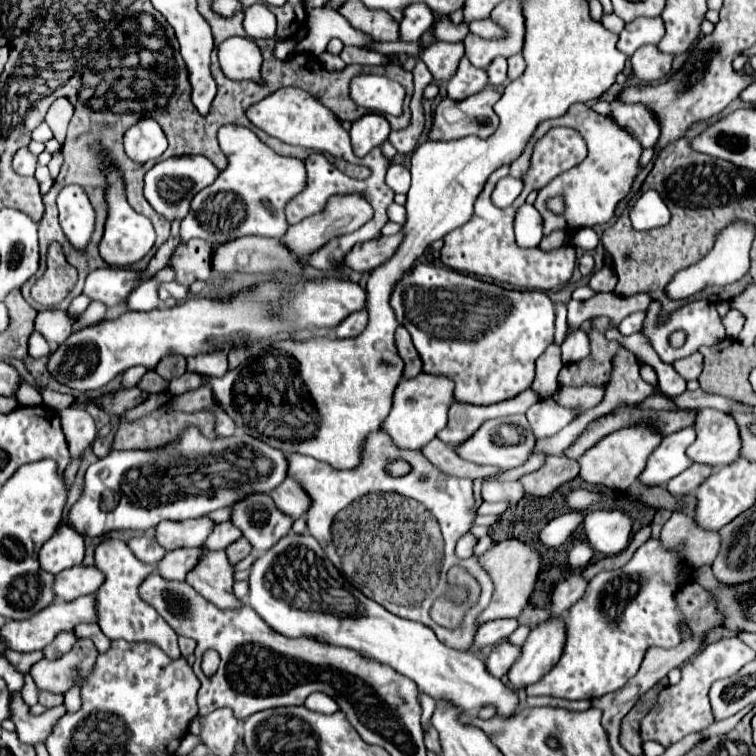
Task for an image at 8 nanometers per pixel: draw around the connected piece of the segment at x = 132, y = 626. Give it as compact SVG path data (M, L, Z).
M104 538L102 544L94 550L94 566L104 574L104 584L96 592L96 616L98 626L110 640L126 640L126 642L152 642L160 650L164 650L172 660L182 658L176 642L174 630L168 622L148 604L138 598L138 586L142 578L154 572L154 566L138 562L130 552L128 544L118 538Z

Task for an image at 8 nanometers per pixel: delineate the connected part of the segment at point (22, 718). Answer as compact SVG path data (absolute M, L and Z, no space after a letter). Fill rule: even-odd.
M14 694L14 710L12 710L12 722L16 724L16 732L24 744L44 744L46 738L52 734L58 720L66 714L62 706L50 710L50 716L30 716L28 706L24 704L22 696Z

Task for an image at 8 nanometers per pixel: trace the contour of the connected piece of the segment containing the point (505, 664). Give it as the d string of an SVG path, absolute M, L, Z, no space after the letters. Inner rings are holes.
M504 640L498 646L494 646L490 656L486 658L486 670L494 678L502 678L510 670L510 666L512 666L514 658L518 658L518 654L520 654L520 648L512 646L508 640Z

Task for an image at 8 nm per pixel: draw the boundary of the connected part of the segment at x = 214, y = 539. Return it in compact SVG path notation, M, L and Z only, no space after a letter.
M220 522L212 528L204 546L210 550L224 550L226 546L230 546L230 542L234 542L240 536L242 536L242 532L232 522Z

